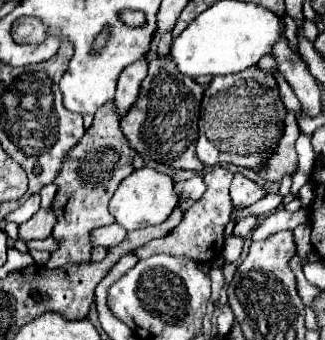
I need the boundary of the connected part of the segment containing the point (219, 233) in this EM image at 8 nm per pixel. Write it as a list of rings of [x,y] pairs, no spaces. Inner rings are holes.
[[[215,166],[215,168],[211,168],[211,170],[205,172],[203,180],[207,184],[207,192],[203,194],[203,198],[197,200],[195,206],[191,206],[189,210],[185,210],[179,228],[175,228],[171,234],[163,236],[163,238],[157,238],[153,242],[143,244],[137,250],[137,256],[141,260],[155,254],[185,256],[185,258],[189,258],[193,262],[201,262],[201,264],[207,264],[207,262],[213,262],[213,260],[221,258],[223,240],[225,240],[225,226],[227,226],[231,210],[233,210],[231,196],[229,196],[229,186],[231,186],[231,180],[233,180],[233,172],[229,168]]]

